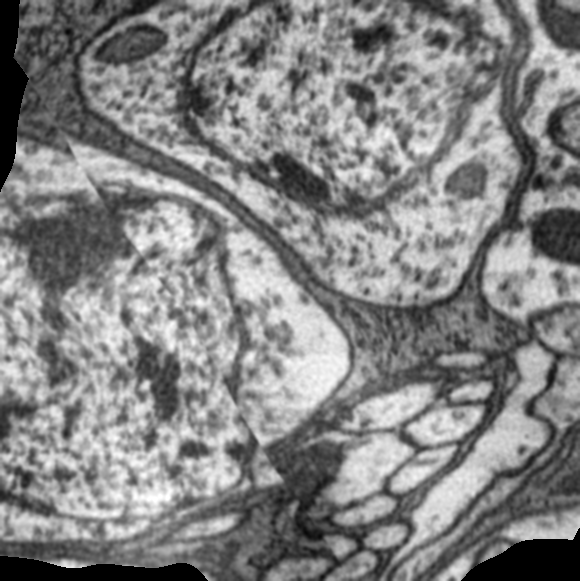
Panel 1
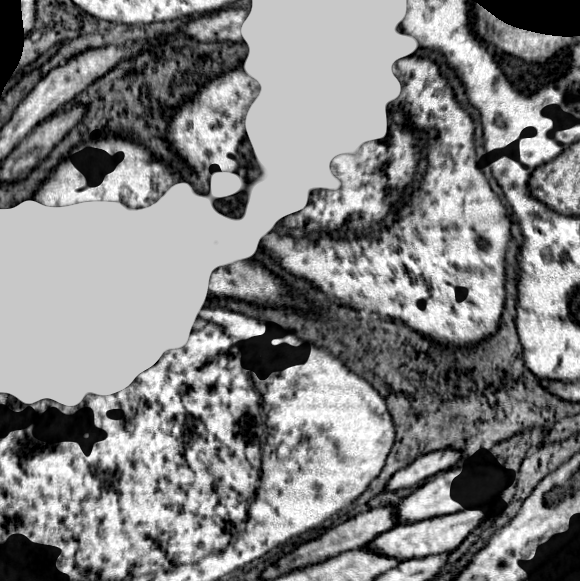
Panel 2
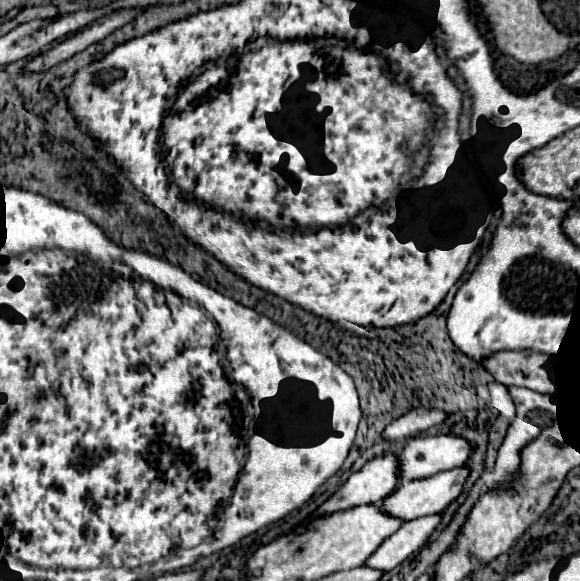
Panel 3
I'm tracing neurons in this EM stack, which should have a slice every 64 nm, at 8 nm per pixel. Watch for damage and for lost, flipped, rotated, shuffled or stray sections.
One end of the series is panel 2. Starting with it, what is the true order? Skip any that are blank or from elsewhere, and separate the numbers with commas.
2, 3, 1

